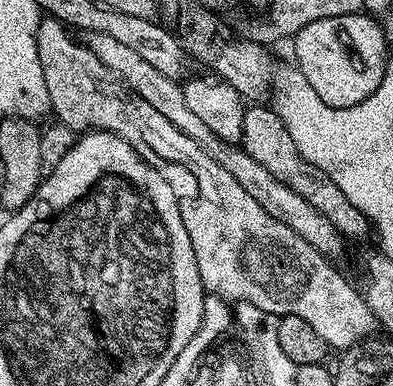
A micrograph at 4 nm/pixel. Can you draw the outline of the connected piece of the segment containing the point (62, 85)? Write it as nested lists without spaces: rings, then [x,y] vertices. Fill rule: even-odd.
[[[43,16],[38,28],[36,47],[40,55],[40,71],[48,87],[48,99],[53,116],[58,116],[70,129],[77,131],[97,131],[114,133],[124,143],[128,143],[172,187],[176,195],[180,215],[184,219],[184,231],[192,239],[192,251],[196,255],[196,267],[200,271],[202,287],[207,294],[227,303],[247,301],[250,305],[260,307],[266,313],[287,317],[296,315],[309,323],[312,331],[324,339],[331,350],[345,351],[359,341],[367,340],[376,329],[374,313],[368,307],[361,292],[350,286],[350,281],[342,273],[333,269],[327,258],[319,255],[310,244],[296,231],[282,221],[272,219],[252,195],[228,173],[211,159],[192,138],[160,115],[151,103],[146,103],[140,95],[129,89],[96,57],[89,46],[73,37],[66,25],[52,16]]]

